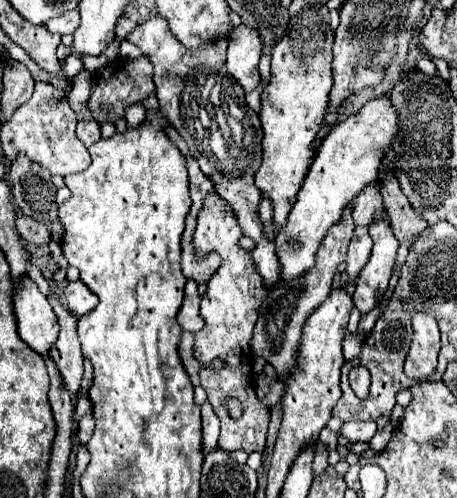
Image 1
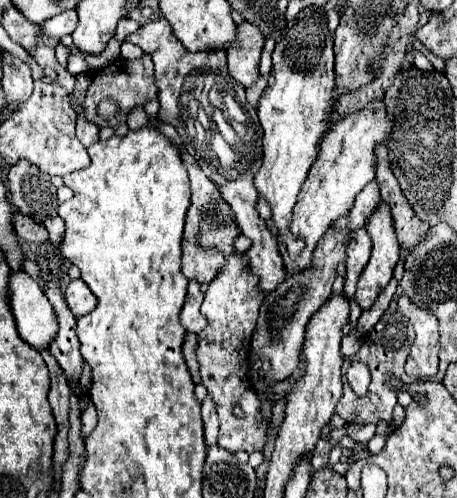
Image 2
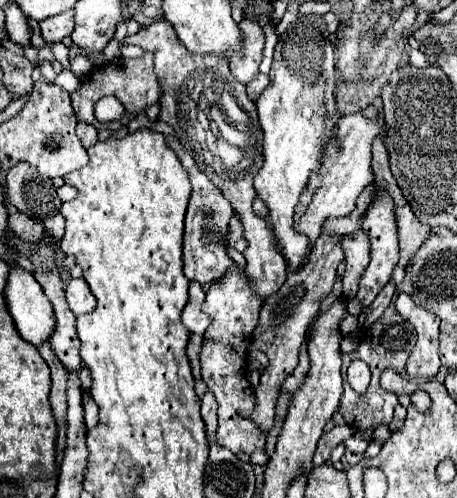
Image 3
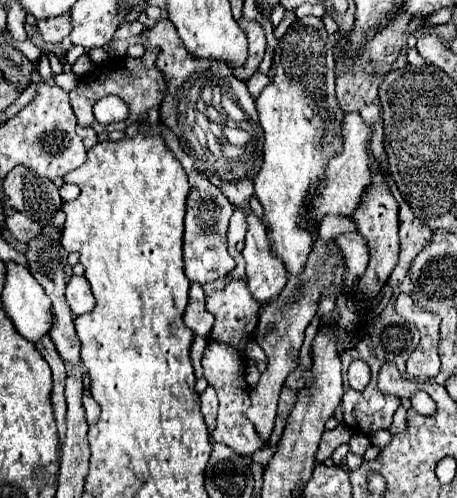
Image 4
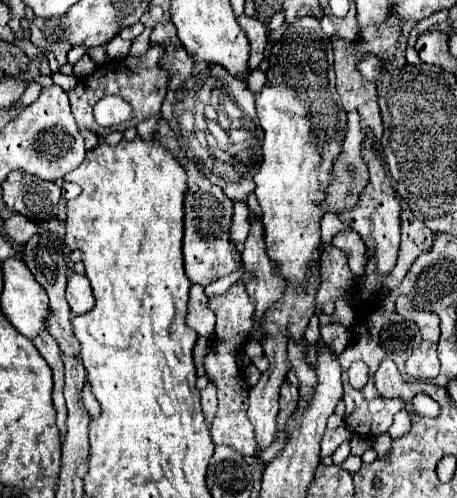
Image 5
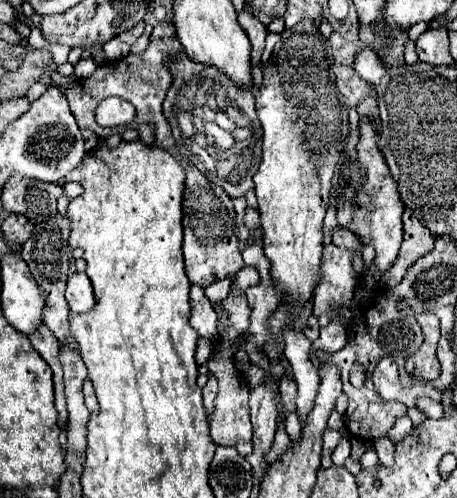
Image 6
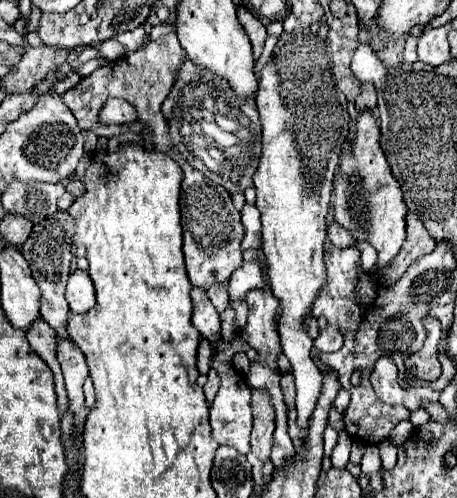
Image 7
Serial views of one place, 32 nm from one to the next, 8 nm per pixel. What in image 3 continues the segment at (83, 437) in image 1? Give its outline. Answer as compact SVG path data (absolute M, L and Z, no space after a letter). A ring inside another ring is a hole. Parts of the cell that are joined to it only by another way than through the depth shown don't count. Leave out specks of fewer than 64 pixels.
M84 392L84 420L86 420L88 430L94 428L98 422L98 408L96 408L96 402L92 400L90 392Z

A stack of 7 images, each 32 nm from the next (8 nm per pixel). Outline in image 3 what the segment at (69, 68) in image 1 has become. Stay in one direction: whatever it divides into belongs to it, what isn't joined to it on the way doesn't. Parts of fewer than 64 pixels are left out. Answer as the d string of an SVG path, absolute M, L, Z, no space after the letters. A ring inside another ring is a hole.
M80 54L80 56L76 56L76 58L70 62L70 70L72 70L76 76L84 76L84 74L88 74L88 72L92 70L92 62L88 60L86 54Z

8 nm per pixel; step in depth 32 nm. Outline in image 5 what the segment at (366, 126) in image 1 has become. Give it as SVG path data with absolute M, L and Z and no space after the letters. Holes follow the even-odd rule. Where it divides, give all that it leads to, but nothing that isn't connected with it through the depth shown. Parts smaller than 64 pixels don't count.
M352 110L348 112L348 128L346 128L342 152L332 168L334 176L328 188L324 210L332 210L338 214L346 208L354 208L358 202L358 194L368 184L368 170L360 156L362 138L364 138L364 130L360 124L360 116L356 110Z

